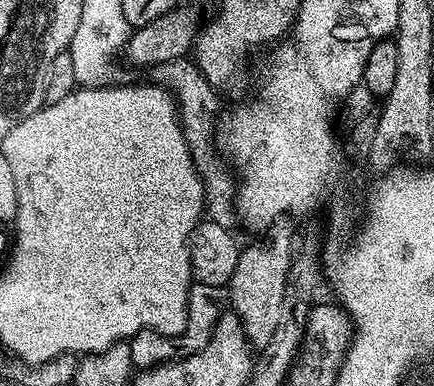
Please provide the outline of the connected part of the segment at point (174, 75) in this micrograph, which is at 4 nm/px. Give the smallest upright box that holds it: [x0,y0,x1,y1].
[153,57,239,228]

